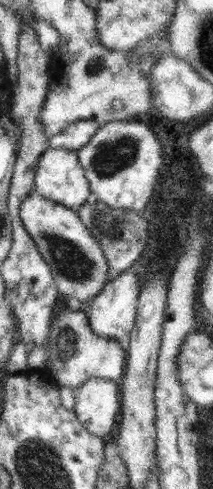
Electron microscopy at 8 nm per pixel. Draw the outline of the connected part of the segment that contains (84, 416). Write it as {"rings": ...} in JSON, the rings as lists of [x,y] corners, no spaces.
{"rings":[[[95,377],[75,390],[78,401],[73,412],[84,429],[102,438],[110,434],[120,421],[122,405],[120,382]]]}

